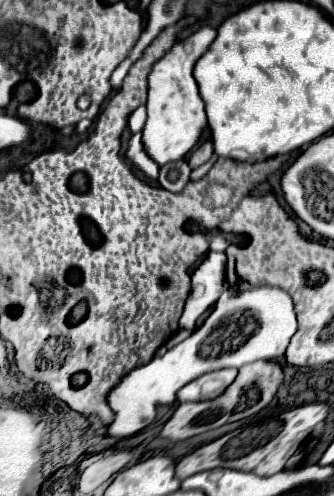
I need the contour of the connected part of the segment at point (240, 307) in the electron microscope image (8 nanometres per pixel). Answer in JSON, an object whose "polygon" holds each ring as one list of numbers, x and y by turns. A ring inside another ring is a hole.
{"polygon":[[261,285,241,293,231,289,223,291,213,305,213,313,195,333,169,349,163,357,155,357,151,363,133,369,109,393,107,399,115,411,115,421,107,427,107,433,117,439,137,435,157,419,159,405,173,405,177,401,177,391,195,377,201,377,201,373,211,373,225,367,239,369,251,361,281,357,295,331,297,321,293,301,283,289]]}

